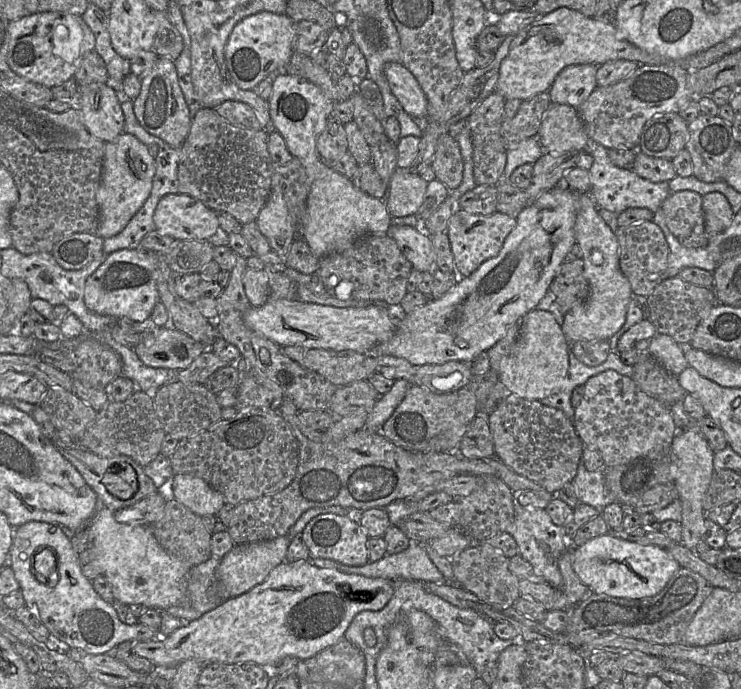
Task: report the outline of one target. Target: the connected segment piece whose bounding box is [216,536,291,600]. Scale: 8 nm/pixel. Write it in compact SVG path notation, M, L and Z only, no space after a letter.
M281 536L272 540L235 545L220 560L216 570L220 596L225 600L237 597L264 582L275 567L286 561L290 541L287 536Z

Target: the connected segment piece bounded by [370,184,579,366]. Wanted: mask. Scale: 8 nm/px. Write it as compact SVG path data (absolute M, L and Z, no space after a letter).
M560 184L527 205L516 217L517 224L506 237L496 257L483 262L470 275L459 277L457 284L442 297L428 298L424 305L404 314L397 321L393 336L378 344L370 355L404 358L413 365L421 366L449 361L469 362L481 352L488 351L505 336L511 326L537 307L559 272L566 254L576 243L574 226L578 212L578 193Z

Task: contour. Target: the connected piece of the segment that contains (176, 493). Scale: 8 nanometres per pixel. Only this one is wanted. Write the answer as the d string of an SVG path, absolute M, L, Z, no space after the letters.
M175 474L171 482L174 499L200 517L217 516L226 504L222 493L203 479L190 474Z

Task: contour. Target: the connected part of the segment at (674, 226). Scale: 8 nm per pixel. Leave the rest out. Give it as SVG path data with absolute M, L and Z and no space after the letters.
M690 190L671 193L661 204L665 222L675 237L705 234L705 217L700 194Z

